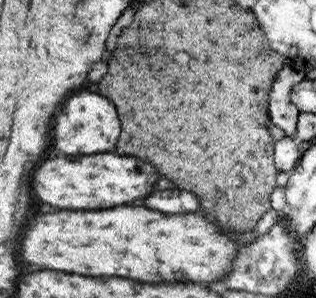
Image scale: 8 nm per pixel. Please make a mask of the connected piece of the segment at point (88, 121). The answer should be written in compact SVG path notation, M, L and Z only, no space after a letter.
M83 91L79 95L73 95L65 103L63 111L57 115L53 133L55 133L55 147L63 155L93 155L93 153L105 153L111 147L115 147L121 133L121 125L117 109L109 99L97 93Z

